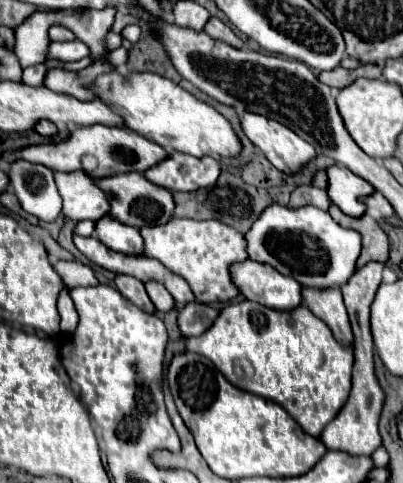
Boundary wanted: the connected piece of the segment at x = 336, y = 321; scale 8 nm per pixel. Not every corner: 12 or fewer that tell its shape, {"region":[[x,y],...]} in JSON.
{"region":[[302,287],[304,305],[352,345],[338,287]]}

